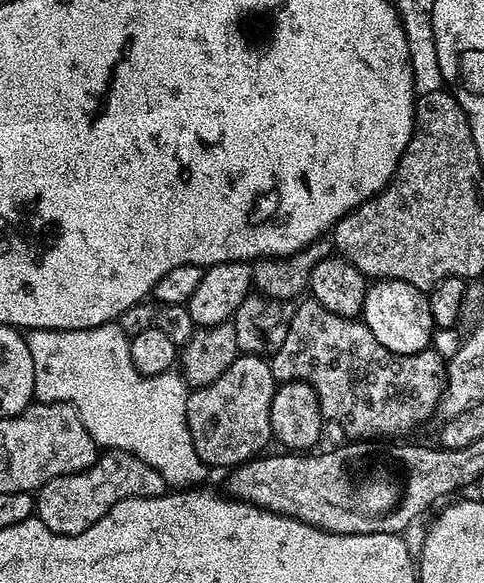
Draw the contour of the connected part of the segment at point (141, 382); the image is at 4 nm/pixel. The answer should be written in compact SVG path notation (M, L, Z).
M118 321L88 330L32 330L26 335L29 356L33 356L35 398L40 402L66 402L83 418L89 436L108 451L124 450L145 460L166 480L171 488L199 488L209 474L209 467L197 456L193 436L187 423L189 387L178 373L168 372L147 378L133 368L131 339Z

